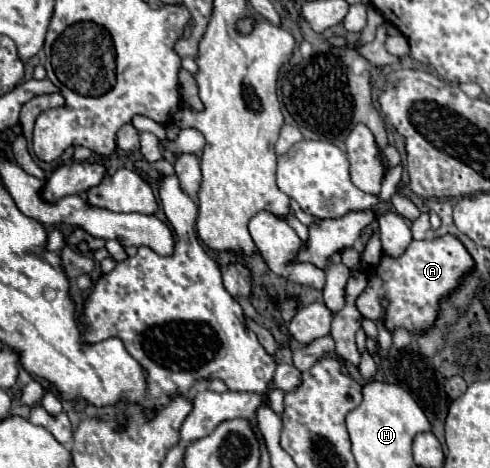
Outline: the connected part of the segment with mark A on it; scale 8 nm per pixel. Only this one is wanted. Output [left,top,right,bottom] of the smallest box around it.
[355,235,473,335]

